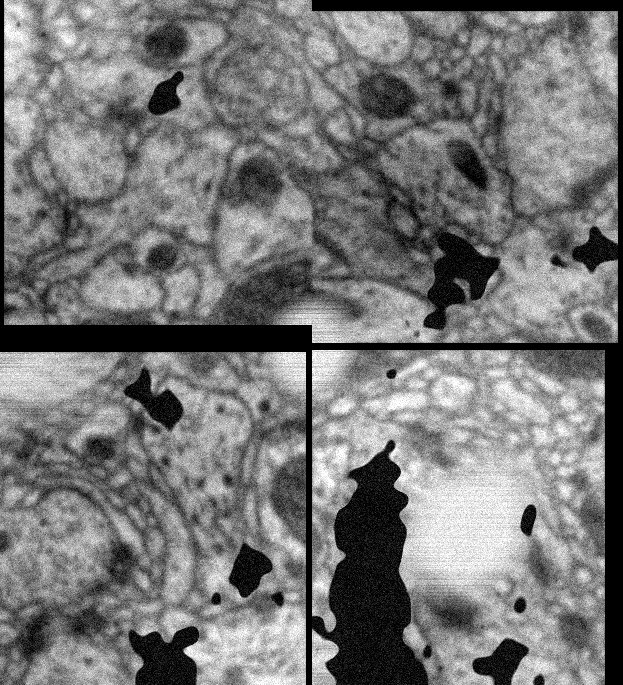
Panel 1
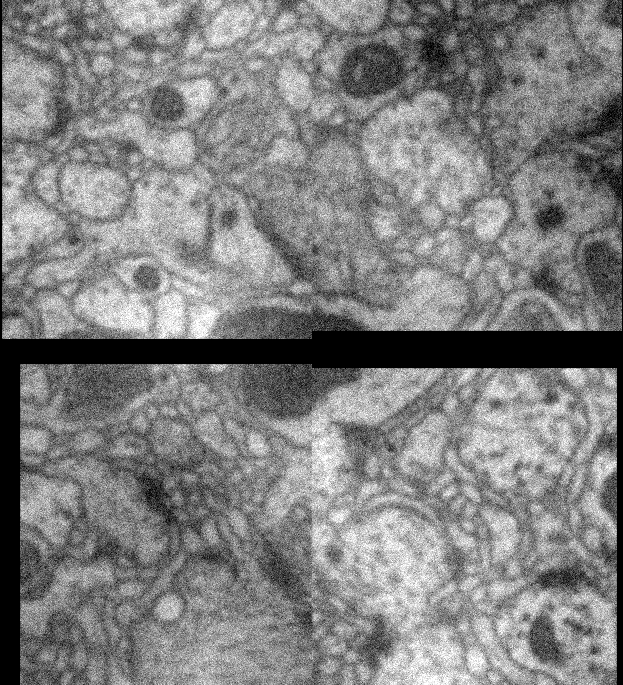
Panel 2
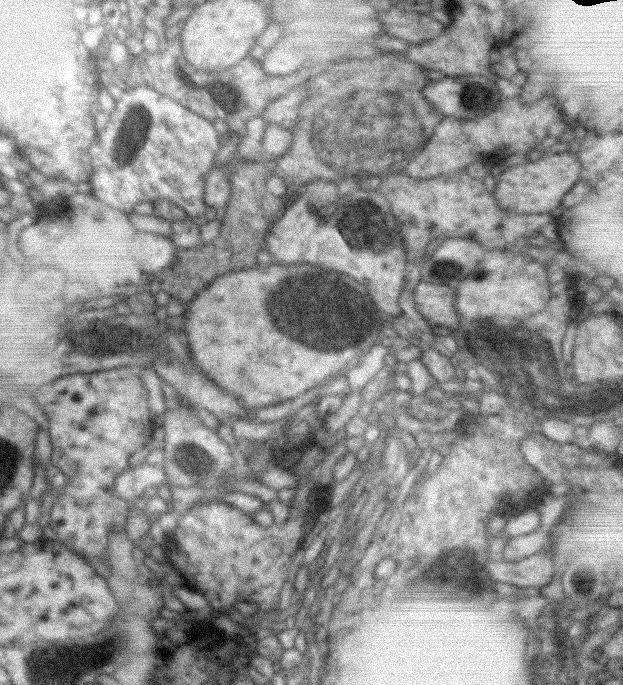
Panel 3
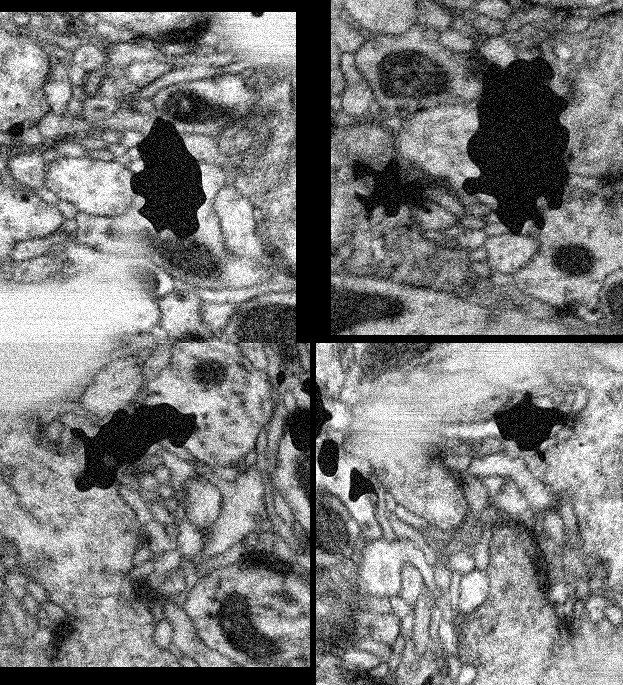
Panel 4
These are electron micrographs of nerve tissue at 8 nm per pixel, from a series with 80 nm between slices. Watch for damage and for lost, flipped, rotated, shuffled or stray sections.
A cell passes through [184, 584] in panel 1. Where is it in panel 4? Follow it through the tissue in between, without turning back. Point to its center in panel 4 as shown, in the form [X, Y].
[202, 501]

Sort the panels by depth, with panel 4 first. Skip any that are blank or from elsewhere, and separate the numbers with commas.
4, 2, 1, 3

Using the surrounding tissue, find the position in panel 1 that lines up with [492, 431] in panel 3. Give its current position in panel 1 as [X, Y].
[380, 439]

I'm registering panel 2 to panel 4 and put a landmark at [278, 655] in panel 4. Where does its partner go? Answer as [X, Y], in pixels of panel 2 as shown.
[578, 668]

